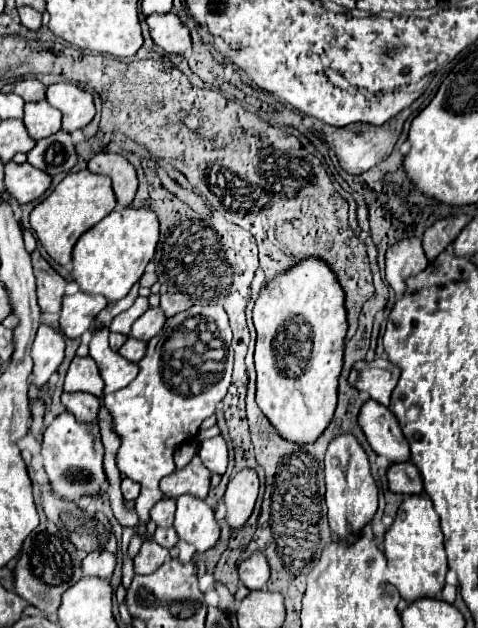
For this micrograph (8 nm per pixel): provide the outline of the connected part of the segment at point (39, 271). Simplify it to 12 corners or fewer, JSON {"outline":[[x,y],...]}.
{"outline":[[32,251],[38,305],[58,313],[66,281],[52,265]]}

